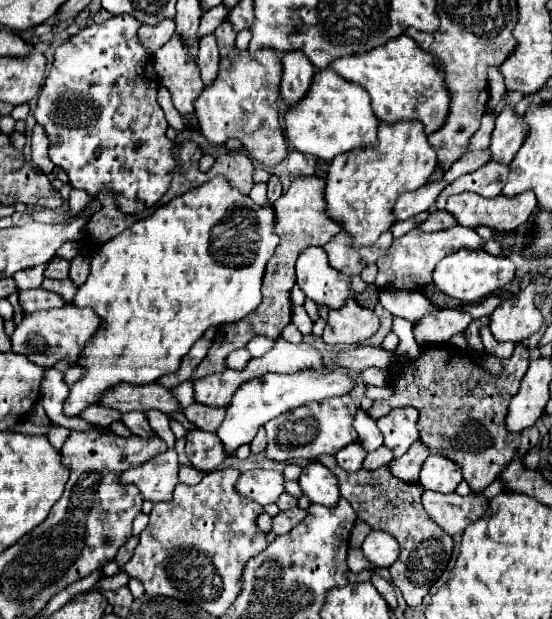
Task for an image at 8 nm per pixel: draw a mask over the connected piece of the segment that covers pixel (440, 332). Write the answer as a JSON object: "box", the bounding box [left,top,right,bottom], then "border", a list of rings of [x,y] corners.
{"box":[413,309,473,347],"border":[[[441,309],[435,313],[423,315],[415,323],[413,335],[421,347],[441,345],[441,343],[447,343],[453,335],[461,333],[471,321],[473,319],[459,309]]]}

